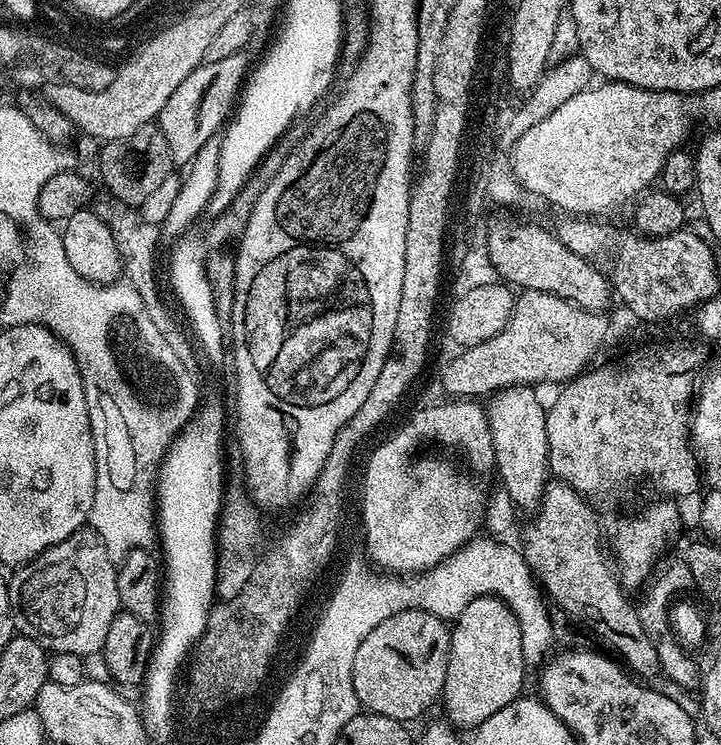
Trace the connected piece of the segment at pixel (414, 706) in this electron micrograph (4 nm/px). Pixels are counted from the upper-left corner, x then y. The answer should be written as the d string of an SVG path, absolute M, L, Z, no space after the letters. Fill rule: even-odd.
M405 608L404 611L394 614L390 618L386 618L378 626L374 626L374 630L370 630L370 634L366 634L366 638L362 638L362 646L358 646L358 654L354 654L352 681L354 682L354 694L360 699L361 709L369 712L376 712L379 716L394 718L401 722L409 722L408 720L418 719L435 700L437 703L437 701L441 699L444 691L444 675L446 674L446 666L448 665L451 641L452 634L446 621L440 616L435 616L433 612L424 611L423 608Z

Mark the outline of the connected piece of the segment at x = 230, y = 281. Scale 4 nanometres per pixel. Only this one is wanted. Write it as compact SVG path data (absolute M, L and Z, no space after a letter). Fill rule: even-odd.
M300 116L300 120L296 120L296 124L292 124L292 132L288 132L288 136L284 136L284 140L280 140L280 145L272 147L263 156L260 165L252 171L250 178L242 186L242 190L238 190L238 194L234 196L234 202L230 202L230 206L226 206L226 210L222 210L222 214L211 217L209 224L212 225L208 228L208 236L203 237L206 278L210 282L218 318L220 323L225 326L231 325L232 307L236 297L236 251L240 248L242 238L246 234L246 226L250 226L250 214L254 214L254 202L258 202L258 198L262 196L262 190L266 190L266 186L274 178L274 174L278 172L284 156L291 151L292 144L296 144L296 136L304 136L304 128L308 128L308 116Z

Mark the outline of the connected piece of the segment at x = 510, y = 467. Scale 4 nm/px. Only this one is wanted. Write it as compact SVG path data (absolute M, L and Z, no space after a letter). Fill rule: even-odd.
M514 384L502 388L487 401L490 438L496 459L495 475L506 490L509 499L522 513L535 513L544 496L544 488L550 479L548 470L548 443L546 442L545 405L535 396L531 387Z

